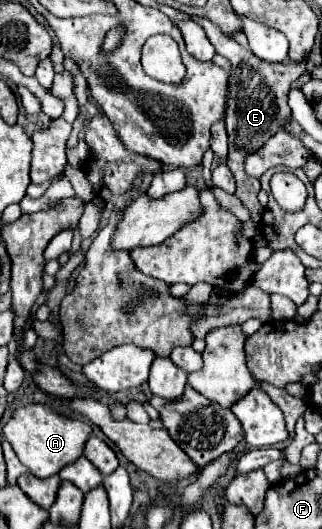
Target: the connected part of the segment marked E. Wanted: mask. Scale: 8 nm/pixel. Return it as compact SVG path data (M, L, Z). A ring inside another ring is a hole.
M194 16L192 20L196 20L206 30L206 36L214 44L216 52L222 54L224 58L228 58L232 64L230 80L228 80L228 108L224 114L228 140L230 140L228 168L236 176L236 186L238 186L236 196L248 208L250 220L260 222L260 216L264 212L264 208L260 206L260 202L256 198L260 192L260 182L256 178L247 176L244 171L244 158L248 154L256 152L256 148L262 148L276 132L280 132L288 124L288 120L292 116L292 110L288 106L288 92L292 88L292 82L298 80L302 72L306 72L306 62L302 62L302 64L268 64L264 60L258 60L248 48L242 48L240 44L236 44L230 36L222 34L220 28L216 28L208 18Z

